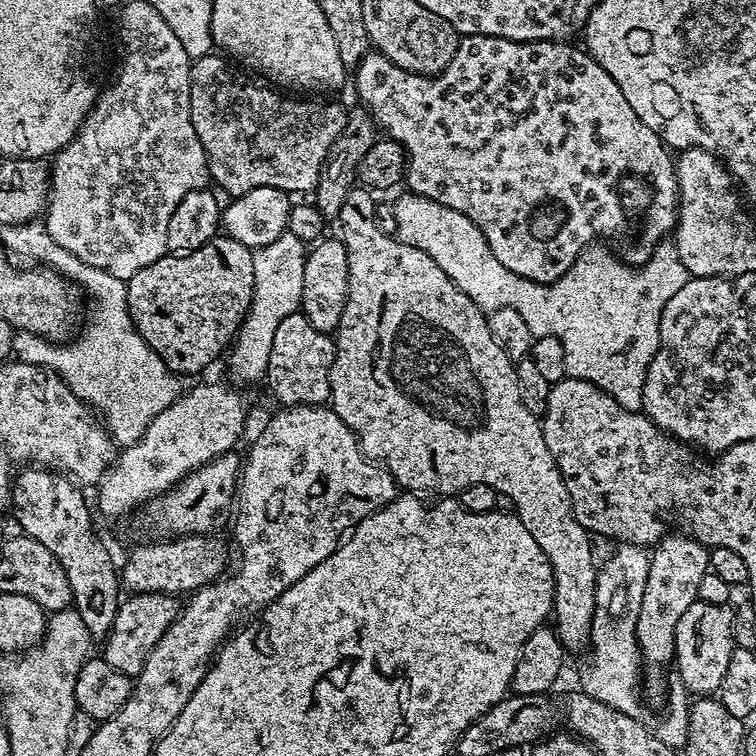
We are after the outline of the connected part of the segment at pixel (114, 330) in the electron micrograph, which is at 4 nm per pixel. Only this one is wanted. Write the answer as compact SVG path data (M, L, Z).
M43 223L9 224L3 232L3 247L13 257L21 256L24 260L32 260L28 262L51 268L75 282L87 295L89 292L93 300L92 313L89 316L87 313L86 323L79 329L78 335L67 342L53 342L29 332L16 332L12 337L15 359L55 372L78 399L87 402L99 413L109 436L117 445L137 444L150 422L182 394L182 387L181 377L171 372L162 358L154 354L142 334L138 334L128 313L127 283L114 278L114 274L106 274L106 270L98 270L82 262L70 254L70 250L62 250L62 246L50 238Z

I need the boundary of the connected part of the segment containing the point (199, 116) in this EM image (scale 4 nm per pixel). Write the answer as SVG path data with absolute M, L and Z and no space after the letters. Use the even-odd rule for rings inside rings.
M220 54L197 56L192 60L192 69L190 69L190 102L188 103L188 109L192 115L194 126L198 130L198 138L202 142L202 150L208 159L208 175L211 183L215 185L221 193L223 193L222 191L229 192L227 195L232 198L241 196L250 190L261 188L262 186L277 188L289 194L295 194L295 192L315 193L316 187L318 186L318 174L326 162L326 154L330 154L330 146L334 146L334 138L338 138L338 134L342 134L342 126L346 126L349 109L347 107L343 108L338 101L332 100L336 98L296 98L300 100L291 100L291 98L288 97L291 95L285 94L283 91L277 90L267 83L264 83L265 85L255 84L254 81L247 80L242 73L235 72L227 62L229 63L229 61Z

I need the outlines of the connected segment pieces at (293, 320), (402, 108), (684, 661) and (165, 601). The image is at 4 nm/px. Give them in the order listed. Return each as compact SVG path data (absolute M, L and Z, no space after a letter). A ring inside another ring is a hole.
M303 312L283 318L271 343L266 383L281 400L281 405L299 408L302 404L324 406L330 400L330 370L336 353L335 339L322 330L314 330Z
M465 36L456 48L454 58L450 58L450 66L446 66L446 70L436 76L423 76L402 70L394 66L390 58L375 50L369 50L360 59L354 75L356 92L360 95L359 103L371 111L377 129L387 139L396 140L404 147L407 156L407 191L436 200L442 206L450 206L450 210L458 210L458 214L466 214L466 218L470 218L474 226L482 230L494 258L498 258L498 262L502 262L506 270L514 270L514 274L522 278L539 284L553 284L566 274L566 270L570 270L580 253L597 238L611 242L625 264L639 266L650 259L656 245L667 237L664 235L667 232L669 235L675 229L680 191L673 153L660 136L654 134L654 130L650 130L650 126L646 126L646 122L642 122L638 114L634 114L634 109L630 102L626 102L626 94L622 94L618 82L614 82L614 78L610 78L610 74L606 74L606 70L602 70L602 66L598 66L598 62L583 47L575 48L572 42L559 40L507 40L497 36Z
M697 598L690 610L678 618L674 669L680 675L679 683L697 697L708 698L720 691L726 665L730 663L730 654L737 648L732 613L733 609L728 604L702 602Z
M138 592L121 599L120 609L114 618L114 626L103 641L102 658L114 666L114 670L122 670L122 674L133 678L139 676L150 650L166 634L166 630L178 615L177 597L162 592Z

